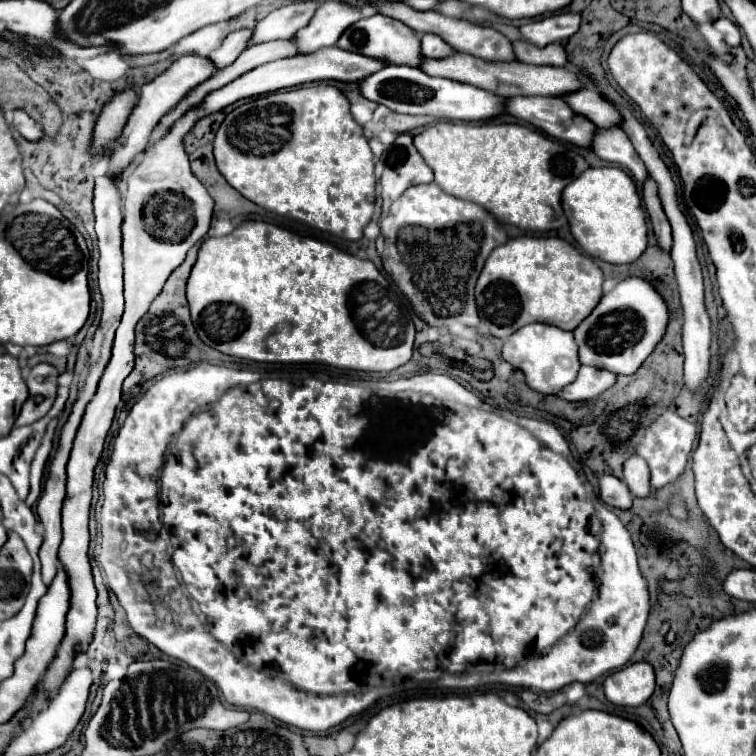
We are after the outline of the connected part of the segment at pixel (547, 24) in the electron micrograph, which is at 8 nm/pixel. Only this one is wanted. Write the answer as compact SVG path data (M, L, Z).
M561 12L521 26L521 36L533 42L535 46L547 46L551 42L571 38L579 30L579 26L581 26L581 14Z

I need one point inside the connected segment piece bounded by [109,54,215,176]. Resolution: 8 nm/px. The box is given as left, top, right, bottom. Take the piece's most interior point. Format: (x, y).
(158, 97)

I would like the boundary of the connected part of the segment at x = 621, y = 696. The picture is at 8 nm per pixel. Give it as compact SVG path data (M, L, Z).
M637 662L617 670L605 680L605 696L619 706L641 706L655 690L655 674L651 664Z

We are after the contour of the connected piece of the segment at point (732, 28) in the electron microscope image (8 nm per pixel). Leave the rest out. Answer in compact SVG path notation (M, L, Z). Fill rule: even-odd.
M721 16L719 20L713 22L713 26L725 36L725 42L729 46L739 46L741 44L741 32L739 32L739 28L731 20L727 20L727 18Z

